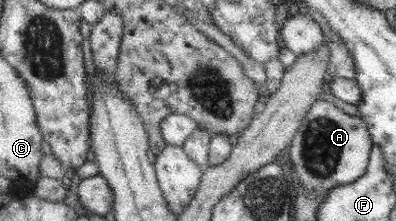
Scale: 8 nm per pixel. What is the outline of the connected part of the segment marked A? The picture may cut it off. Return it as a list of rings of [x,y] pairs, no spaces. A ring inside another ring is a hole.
[[[319,98],[294,134],[287,158],[302,188],[322,194],[361,178],[369,164],[372,145],[367,124],[360,117],[346,114],[333,103]]]

